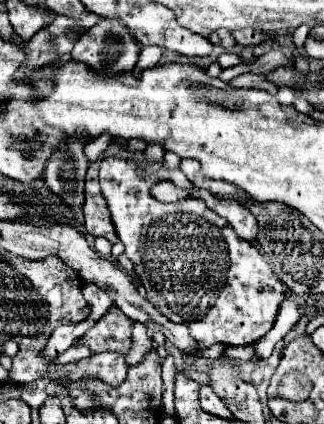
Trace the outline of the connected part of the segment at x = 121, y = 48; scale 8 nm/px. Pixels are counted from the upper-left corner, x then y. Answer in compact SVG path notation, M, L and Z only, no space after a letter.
M104 17L100 19L98 27L92 27L86 31L86 35L80 35L78 43L72 49L72 59L84 61L90 67L98 69L98 73L122 73L122 71L132 71L134 65L138 63L140 55L140 43L130 35L128 27L122 23L122 19L110 19Z

